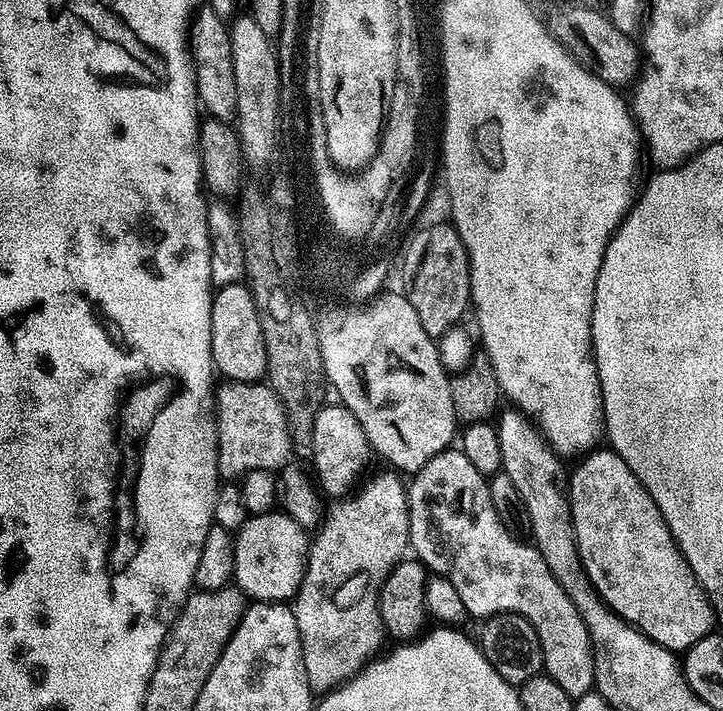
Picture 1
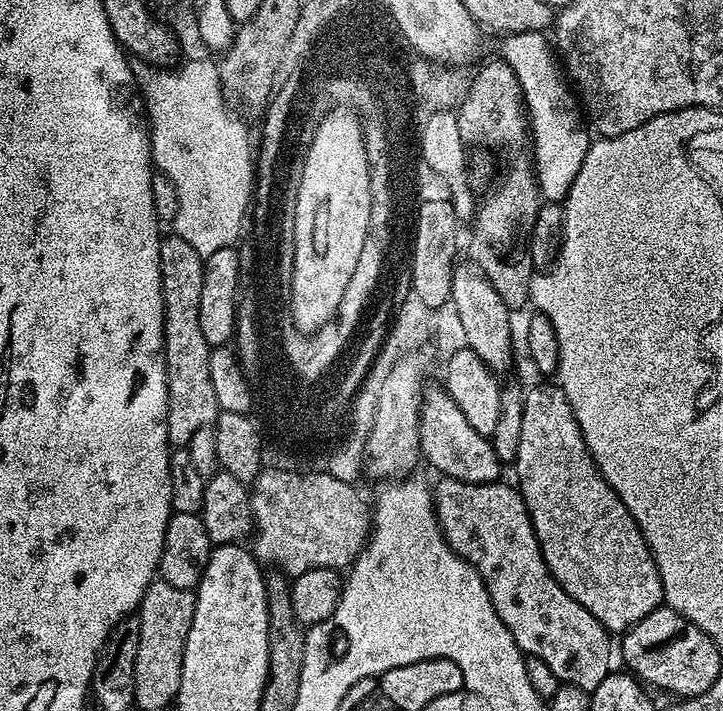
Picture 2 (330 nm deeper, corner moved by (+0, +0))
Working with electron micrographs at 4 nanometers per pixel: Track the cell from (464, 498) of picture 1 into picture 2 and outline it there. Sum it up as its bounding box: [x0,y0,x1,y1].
[434,478,614,693]

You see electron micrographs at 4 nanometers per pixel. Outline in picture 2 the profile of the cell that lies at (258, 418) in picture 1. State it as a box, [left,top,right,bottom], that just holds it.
[160,234,221,449]

